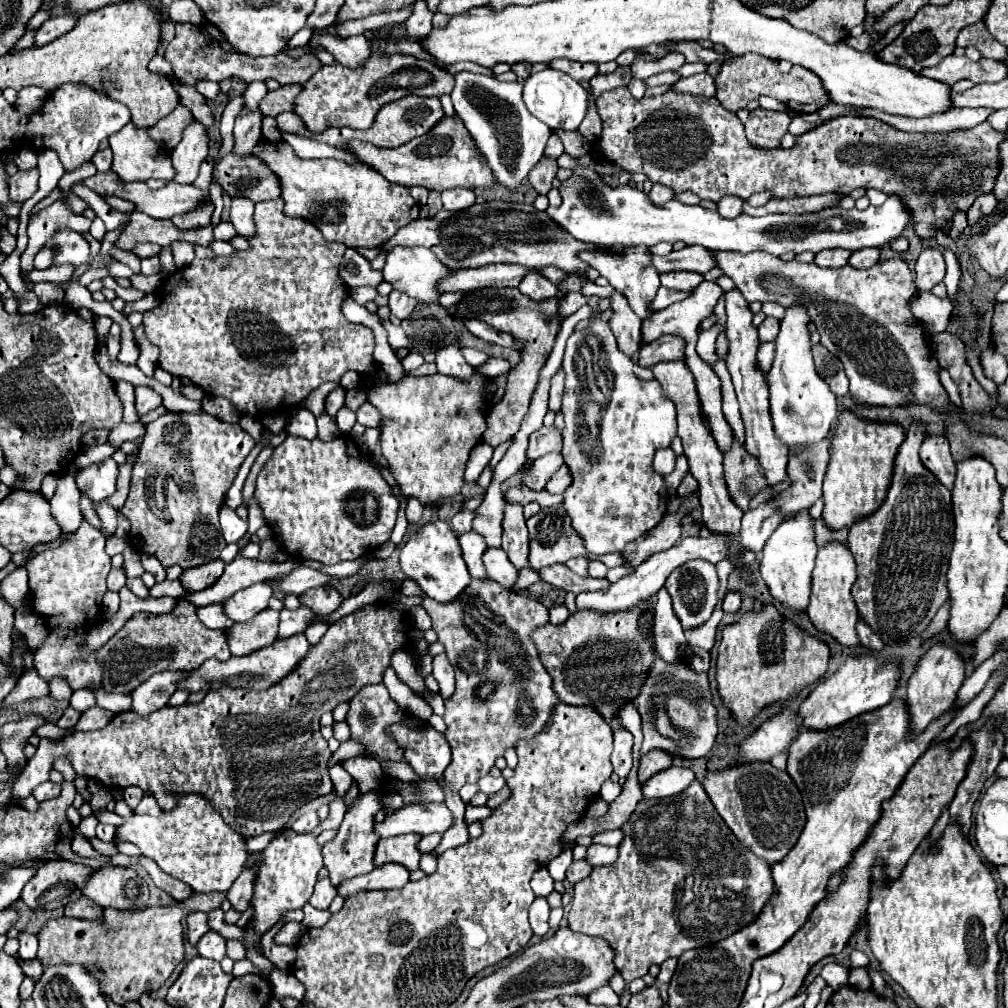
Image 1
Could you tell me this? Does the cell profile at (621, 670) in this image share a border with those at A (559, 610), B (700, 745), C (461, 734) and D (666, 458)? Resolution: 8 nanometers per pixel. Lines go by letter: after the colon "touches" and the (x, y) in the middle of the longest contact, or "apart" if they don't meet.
A: touches (560, 623)
B: touches (647, 675)
C: touches (541, 661)
D: apart

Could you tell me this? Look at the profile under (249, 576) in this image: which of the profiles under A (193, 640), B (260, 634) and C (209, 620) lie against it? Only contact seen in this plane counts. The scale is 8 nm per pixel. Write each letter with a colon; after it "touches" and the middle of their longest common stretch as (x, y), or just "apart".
A: touches (188, 601)
B: apart
C: touches (208, 604)

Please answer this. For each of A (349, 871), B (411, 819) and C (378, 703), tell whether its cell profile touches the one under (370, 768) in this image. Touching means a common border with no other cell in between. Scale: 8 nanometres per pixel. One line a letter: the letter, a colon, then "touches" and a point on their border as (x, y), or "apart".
A: touches (369, 791)
B: apart
C: touches (374, 759)

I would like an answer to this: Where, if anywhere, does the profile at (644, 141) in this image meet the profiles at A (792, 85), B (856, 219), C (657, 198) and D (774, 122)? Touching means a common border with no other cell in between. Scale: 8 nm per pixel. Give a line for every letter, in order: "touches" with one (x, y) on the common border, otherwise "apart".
A: touches (723, 105)
B: touches (903, 206)
C: touches (665, 186)
D: touches (756, 146)

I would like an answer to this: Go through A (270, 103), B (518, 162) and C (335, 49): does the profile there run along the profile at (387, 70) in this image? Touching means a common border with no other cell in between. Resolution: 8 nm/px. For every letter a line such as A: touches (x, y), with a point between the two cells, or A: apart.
A: touches (295, 98)
B: touches (452, 84)
C: touches (357, 65)

